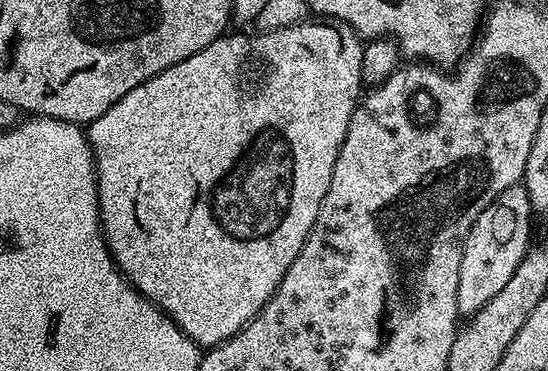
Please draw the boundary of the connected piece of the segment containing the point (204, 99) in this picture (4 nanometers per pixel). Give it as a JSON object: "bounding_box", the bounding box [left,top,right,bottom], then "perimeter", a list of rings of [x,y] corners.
{"bounding_box":[88,18,364,350],"perimeter":[[[305,18],[297,24],[288,25],[286,28],[270,31],[258,30],[255,33],[255,36],[223,34],[216,42],[204,46],[204,50],[192,54],[192,58],[184,58],[184,62],[176,62],[176,66],[168,66],[168,70],[164,70],[160,74],[140,82],[132,90],[128,90],[128,94],[124,94],[124,98],[120,98],[120,102],[116,102],[108,110],[104,110],[104,114],[100,114],[100,118],[96,118],[88,125],[90,148],[94,154],[94,166],[98,174],[98,219],[102,221],[102,237],[106,240],[108,250],[116,267],[118,267],[118,271],[129,280],[131,286],[138,291],[138,295],[148,298],[153,304],[157,304],[166,315],[171,316],[178,323],[182,333],[189,340],[193,340],[195,344],[206,350],[215,348],[216,345],[223,344],[225,340],[235,336],[253,316],[258,315],[260,309],[268,302],[268,298],[272,298],[276,286],[280,286],[284,274],[288,274],[288,266],[292,266],[292,262],[296,262],[296,254],[300,254],[300,250],[316,222],[316,214],[320,210],[324,194],[328,194],[328,182],[332,182],[334,163],[340,154],[340,146],[348,134],[348,122],[352,118],[355,108],[358,107],[359,99],[364,92],[362,71],[360,70],[364,44],[358,33],[352,31],[343,20]]]}

